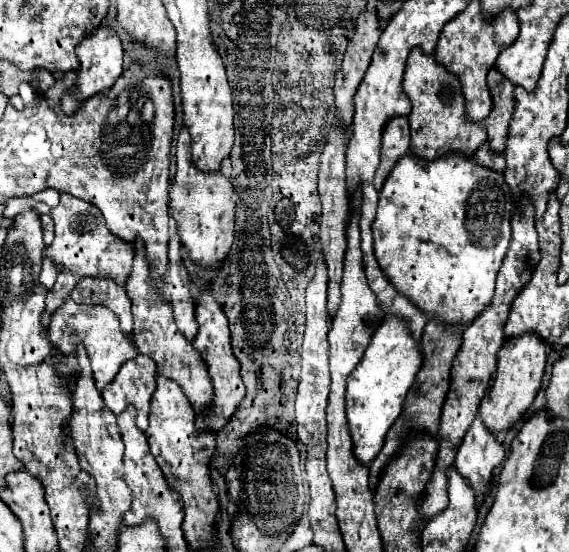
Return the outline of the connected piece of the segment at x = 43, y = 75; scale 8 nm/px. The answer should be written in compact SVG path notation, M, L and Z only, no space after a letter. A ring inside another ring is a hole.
M40 68L36 73L36 79L32 82L32 85L39 88L40 91L45 92L55 84L55 78L49 71Z

